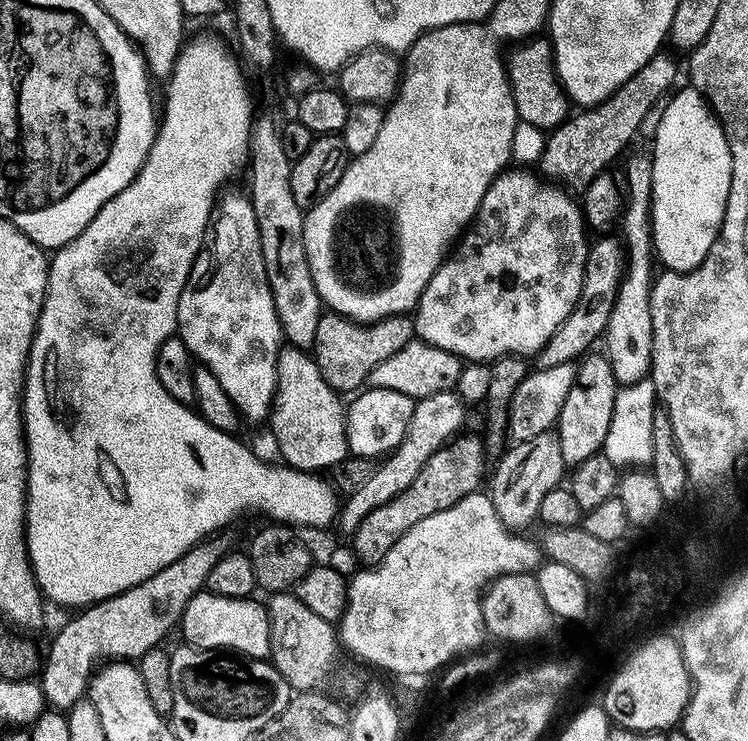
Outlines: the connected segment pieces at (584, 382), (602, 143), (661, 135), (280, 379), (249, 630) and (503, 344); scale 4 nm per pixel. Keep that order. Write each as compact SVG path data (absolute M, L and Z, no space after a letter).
M587 353L579 361L576 381L562 404L562 410L559 411L556 433L562 449L564 465L568 468L576 467L586 458L597 455L603 449L613 418L618 385L612 364L609 363L607 355L594 353Z
M667 51L655 52L650 62L646 62L642 70L630 74L630 78L626 78L626 82L622 82L622 86L618 86L610 98L593 108L577 111L577 116L576 113L569 115L567 120L549 133L538 161L539 171L549 181L559 181L567 189L583 193L590 182L607 169L605 167L611 160L616 159L636 135L641 135L644 120L653 115L655 108L652 107L656 103L659 105L674 88L672 83L676 80L677 57Z
M685 86L681 92L673 91L663 108L664 112L659 113L660 121L651 137L651 140L653 139L652 152L650 151L652 246L655 259L659 263L661 260L667 271L689 272L706 258L710 246L716 241L717 234L720 233L732 181L732 155L724 133L724 125L716 119L716 113L712 111L708 101L704 99L697 88Z
M292 345L281 347L276 358L275 398L268 426L274 432L280 457L289 467L302 472L329 469L349 455L345 436L345 405L341 397L325 382L315 357Z
M207 590L196 592L180 615L178 632L194 648L227 650L232 654L257 658L267 657L272 651L272 627L268 621L268 610L256 598L222 598L222 594Z
M512 171L501 172L492 181L472 223L451 255L438 266L414 309L415 335L464 362L493 362L504 356L535 357L550 342L558 326L566 322L582 294L590 239L581 205L577 201L575 204L563 187L541 178L535 171Z

